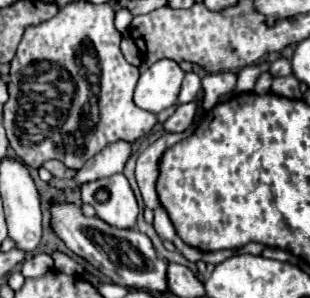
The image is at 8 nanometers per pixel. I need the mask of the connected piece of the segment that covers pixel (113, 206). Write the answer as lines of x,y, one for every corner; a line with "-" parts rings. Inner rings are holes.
114,174
110,178
98,180
98,182
90,182
86,186
82,186
82,202
90,204
96,210
96,216
100,220
104,220
106,224
120,228
120,230
128,230
128,228
136,228
136,218
138,218
138,202
136,196
126,180
124,174
-
96,190
108,190
110,198
106,202
98,202
96,200

